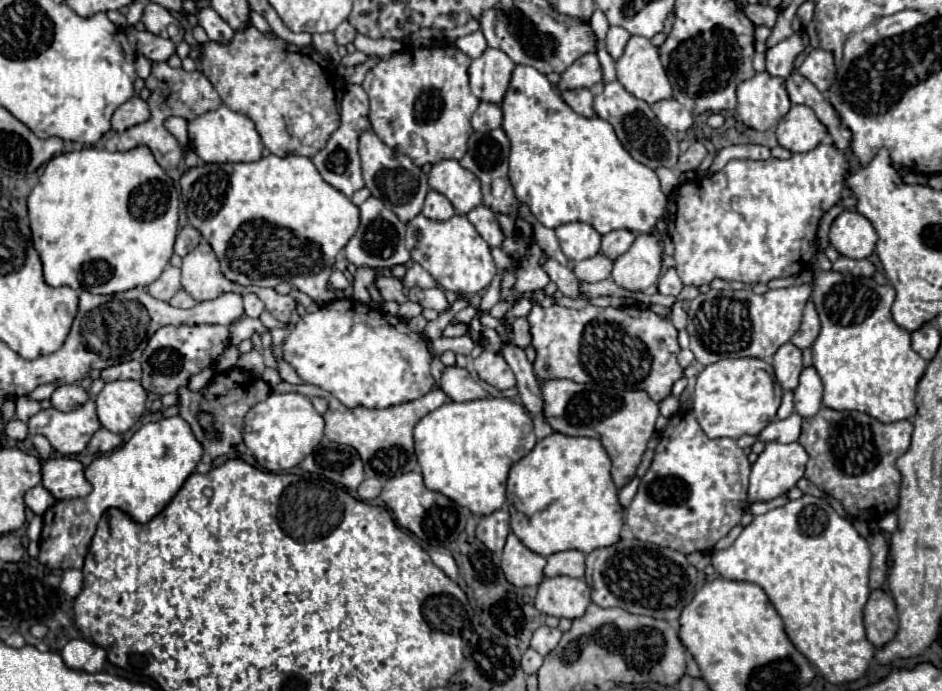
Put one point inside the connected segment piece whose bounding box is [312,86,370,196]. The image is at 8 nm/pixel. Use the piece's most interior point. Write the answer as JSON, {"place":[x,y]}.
{"place":[338,162]}

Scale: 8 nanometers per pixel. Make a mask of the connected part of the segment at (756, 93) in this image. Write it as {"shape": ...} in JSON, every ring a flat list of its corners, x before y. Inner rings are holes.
{"shape":[[762,72,762,74,756,74,750,80,744,80,738,86,736,112,738,112,740,120,754,130,774,128,780,122,780,118,784,118,784,114,788,110,790,110,790,100,788,100,788,94,786,94,786,88,784,88,784,78,780,78,780,76,770,76,768,72]]}

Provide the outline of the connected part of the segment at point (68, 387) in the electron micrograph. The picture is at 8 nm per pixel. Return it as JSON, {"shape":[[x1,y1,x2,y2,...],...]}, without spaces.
{"shape":[[64,384,64,386,58,386,56,392,52,394,52,406,62,410,62,412,68,412,68,410,74,410,78,406,82,406,86,400,90,398,88,390,84,390,82,386,78,384]]}

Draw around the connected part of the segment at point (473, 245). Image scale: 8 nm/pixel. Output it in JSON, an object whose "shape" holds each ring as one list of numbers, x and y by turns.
{"shape":[[418,214,406,226,406,246,414,262,424,266,444,290,452,290,456,294,478,294,482,288,490,286,498,272,490,256,490,246,482,240,466,216,452,216,450,220,440,222]]}

